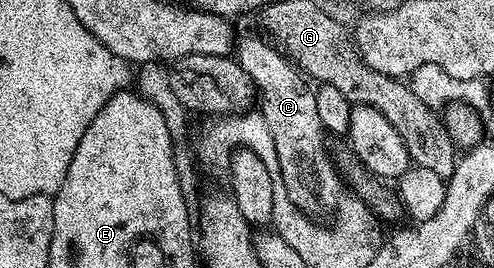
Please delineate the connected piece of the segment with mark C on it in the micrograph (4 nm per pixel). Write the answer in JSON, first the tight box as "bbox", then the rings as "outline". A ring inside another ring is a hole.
{"bbox":[234,36,342,218],"outline":[[[248,36],[241,44],[239,41],[234,48],[234,58],[242,70],[250,74],[252,85],[256,87],[258,111],[274,136],[280,167],[279,183],[286,186],[288,197],[300,212],[313,218],[324,218],[320,216],[328,211],[331,213],[341,199],[342,177],[334,163],[333,153],[328,153],[324,145],[326,133],[314,106],[316,93],[311,87],[308,89],[309,81],[283,51],[264,40]]]}

